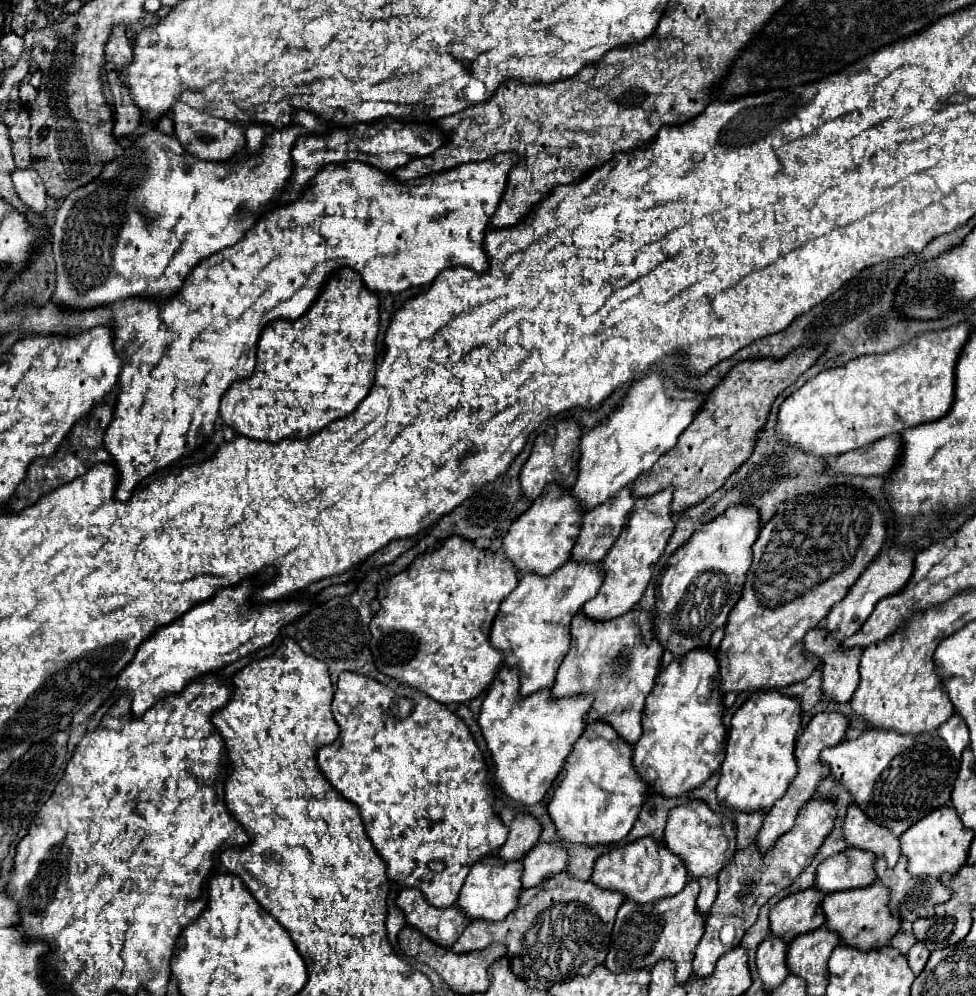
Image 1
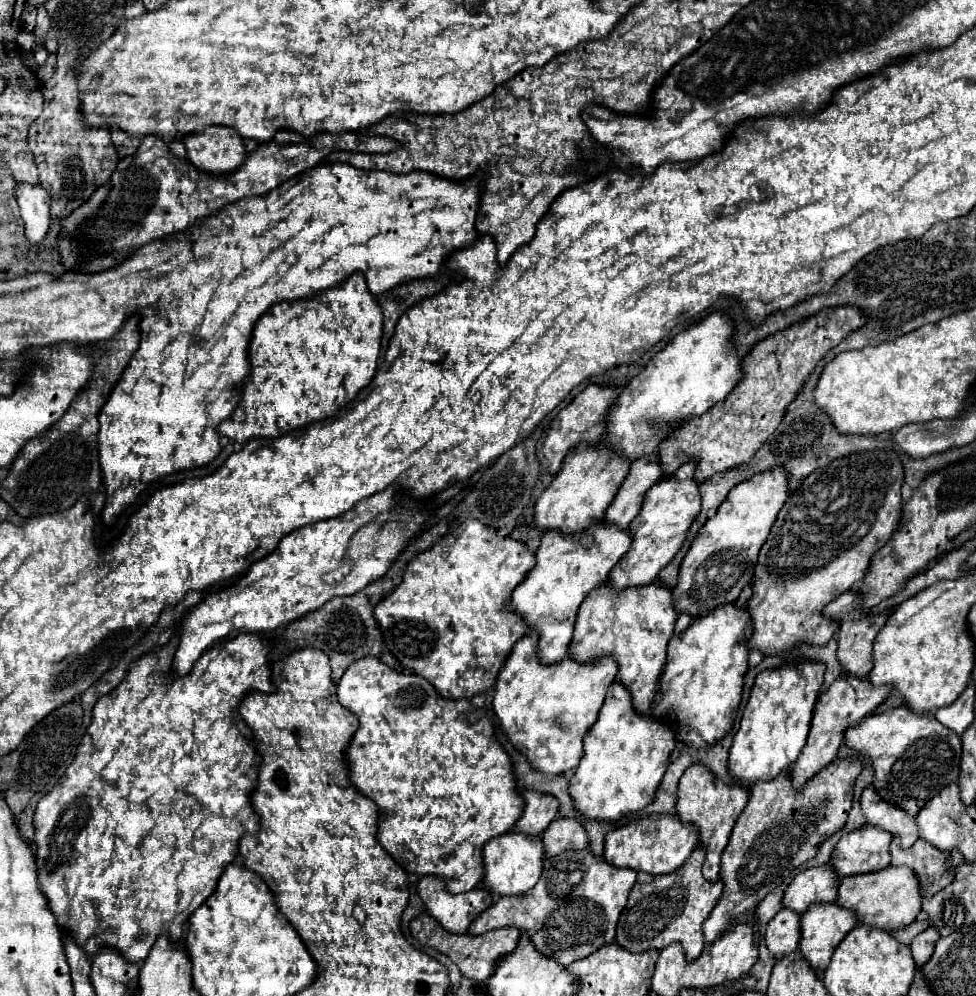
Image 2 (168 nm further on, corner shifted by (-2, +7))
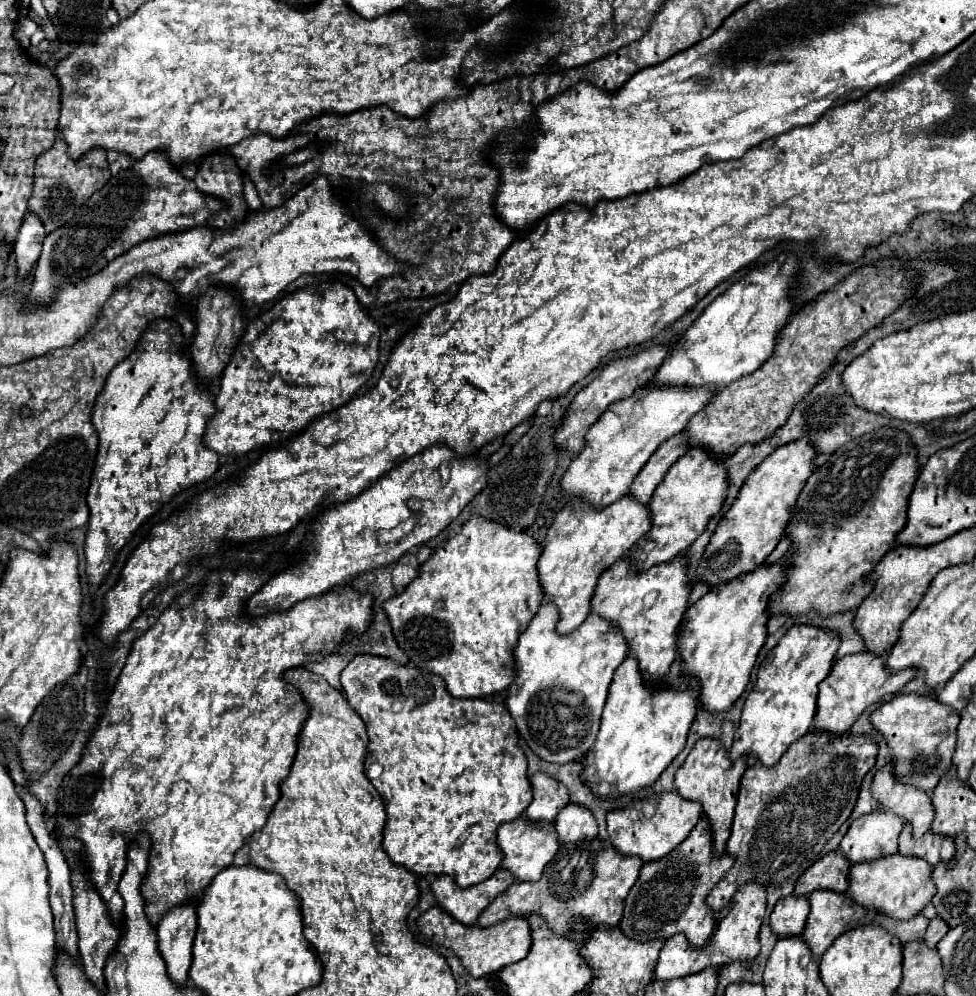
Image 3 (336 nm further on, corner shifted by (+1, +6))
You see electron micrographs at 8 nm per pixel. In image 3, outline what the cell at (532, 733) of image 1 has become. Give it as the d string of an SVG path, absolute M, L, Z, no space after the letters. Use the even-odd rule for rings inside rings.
M544 602L536 612L536 616L532 618L532 622L528 624L526 632L520 634L518 646L514 648L514 660L516 660L514 682L508 686L506 708L516 722L520 736L526 740L526 744L532 748L534 754L538 754L546 762L568 764L568 762L582 762L586 752L592 748L594 738L598 734L602 708L608 696L608 686L612 682L616 668L624 662L628 646L620 630L596 614L590 614L580 624L580 628L576 628L566 636L554 632L556 622L558 622L556 606Z

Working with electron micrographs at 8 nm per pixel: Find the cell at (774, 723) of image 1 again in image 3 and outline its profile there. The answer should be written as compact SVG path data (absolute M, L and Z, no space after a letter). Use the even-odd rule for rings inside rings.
M794 626L788 630L760 664L758 680L744 702L740 726L728 752L730 760L754 758L764 766L774 766L790 744L810 732L816 714L818 684L828 676L836 650L838 640L814 626Z

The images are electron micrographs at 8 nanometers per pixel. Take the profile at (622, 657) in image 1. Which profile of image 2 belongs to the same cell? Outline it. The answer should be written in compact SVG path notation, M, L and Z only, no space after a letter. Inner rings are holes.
M659 581L623 591L615 591L609 583L603 583L595 587L579 607L569 653L579 661L589 661L601 655L615 657L619 663L617 677L631 691L635 709L639 713L649 713L649 707L659 689L659 679L667 657L667 641L673 635L675 621L677 611L671 589L663 587Z

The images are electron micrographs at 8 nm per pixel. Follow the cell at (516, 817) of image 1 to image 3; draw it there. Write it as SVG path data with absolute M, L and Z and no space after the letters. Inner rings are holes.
M546 774L532 776L530 784L532 784L534 798L526 810L526 816L532 822L542 822L542 820L552 822L558 816L558 812L570 802L566 786Z

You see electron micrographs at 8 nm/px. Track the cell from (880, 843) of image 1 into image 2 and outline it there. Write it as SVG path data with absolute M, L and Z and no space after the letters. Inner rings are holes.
M869 785L863 795L861 795L861 809L863 815L867 817L867 823L883 827L891 831L893 835L901 837L901 847L909 849L917 839L919 839L919 829L915 823L915 817L903 813L903 809L883 801L875 787Z

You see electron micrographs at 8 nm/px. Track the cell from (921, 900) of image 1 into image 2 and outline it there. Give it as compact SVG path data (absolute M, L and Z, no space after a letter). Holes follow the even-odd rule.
M895 837L891 843L893 865L909 865L915 869L921 881L923 895L935 895L953 881L953 869L947 867L949 853L939 851L931 843L919 839L911 849L901 849L901 839Z

